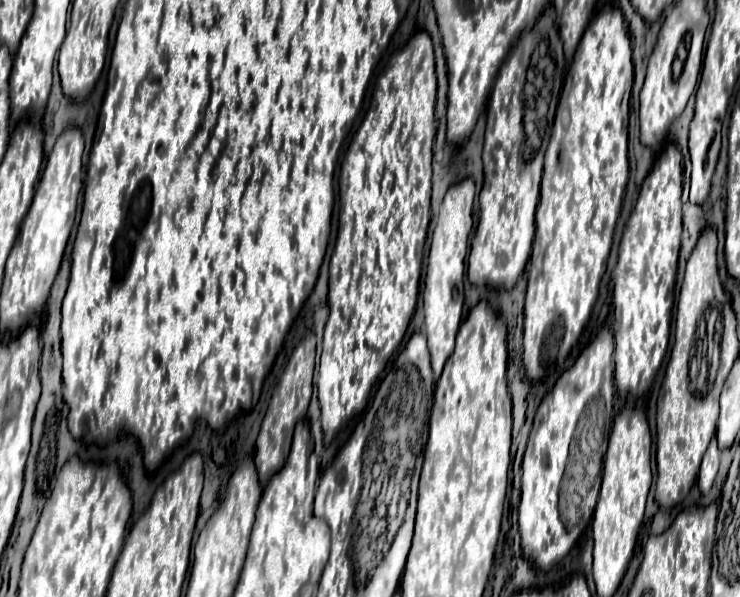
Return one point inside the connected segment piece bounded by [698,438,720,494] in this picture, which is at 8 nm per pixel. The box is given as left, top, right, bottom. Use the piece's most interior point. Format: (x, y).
(709, 467)

